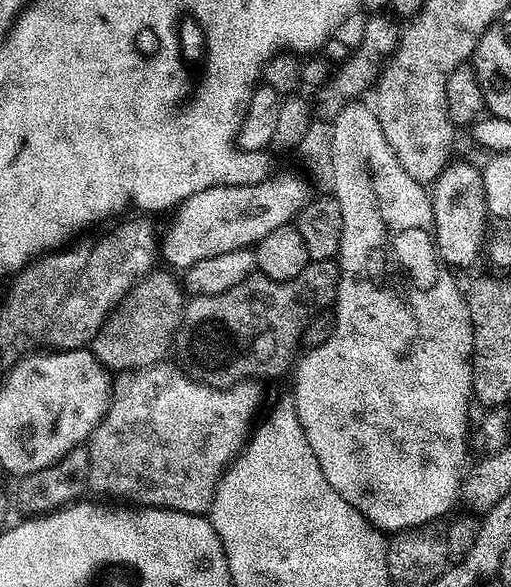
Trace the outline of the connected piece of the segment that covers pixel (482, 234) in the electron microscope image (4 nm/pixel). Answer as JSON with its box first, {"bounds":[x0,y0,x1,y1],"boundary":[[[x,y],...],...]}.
{"bounds":[430,164,488,270],"boundary":[[[447,164],[432,185],[430,201],[434,215],[434,247],[438,249],[438,259],[451,270],[472,267],[478,256],[480,260],[483,255],[484,241],[488,236],[488,213],[481,171],[470,164]]]}

